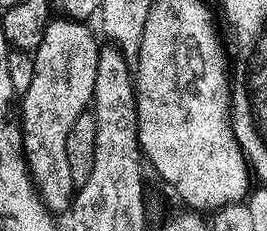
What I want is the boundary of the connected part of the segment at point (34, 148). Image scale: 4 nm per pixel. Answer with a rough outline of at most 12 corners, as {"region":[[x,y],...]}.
{"region":[[51,18],[32,53],[22,154],[47,211],[76,188],[68,129],[91,106],[100,43]]}

